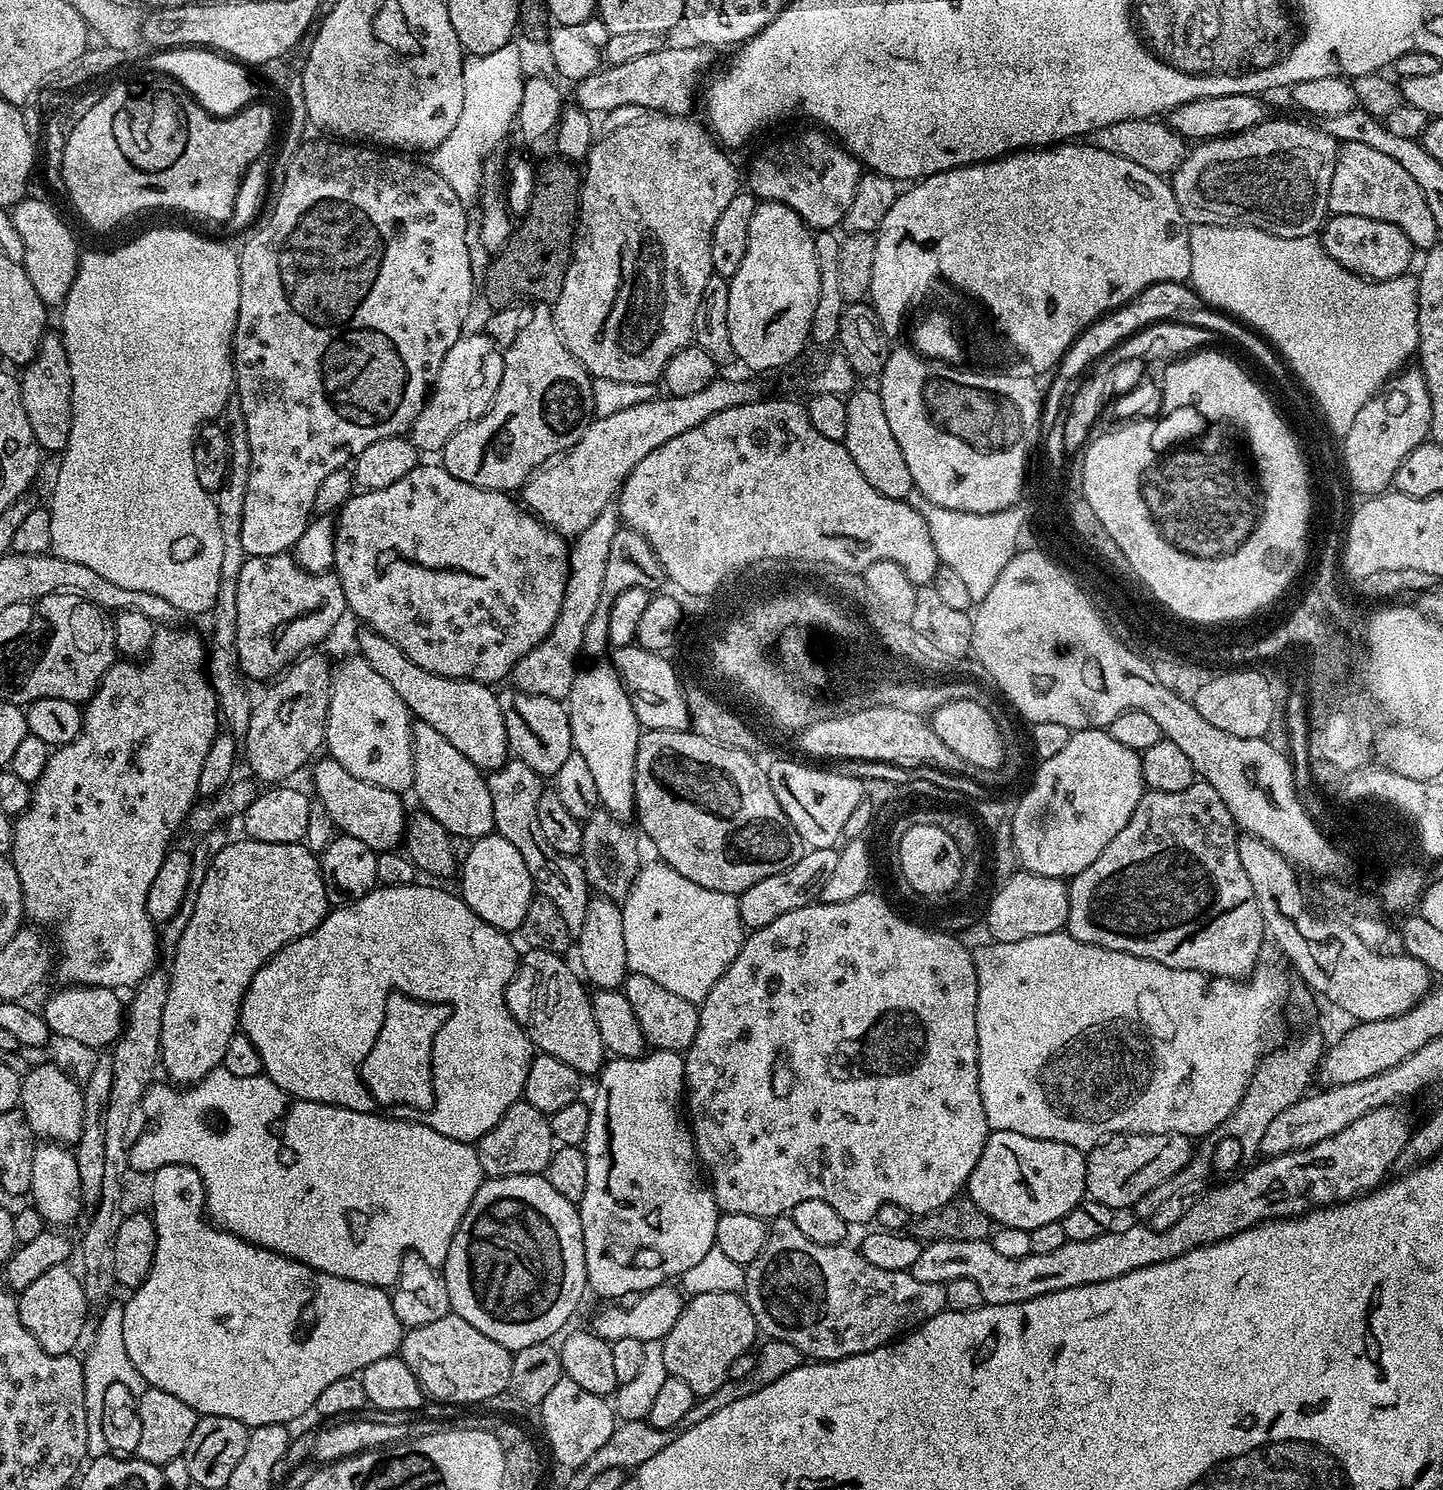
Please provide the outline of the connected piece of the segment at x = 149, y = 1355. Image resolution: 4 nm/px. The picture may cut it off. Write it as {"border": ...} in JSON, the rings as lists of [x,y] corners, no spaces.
{"border":[[[167,1164],[157,1172],[151,1173],[150,1180],[152,1180],[150,1215],[156,1224],[156,1253],[146,1282],[142,1282],[134,1289],[129,1295],[132,1296],[129,1300],[123,1301],[122,1314],[122,1339],[126,1341],[126,1354],[130,1354],[130,1362],[138,1366],[138,1374],[142,1374],[149,1388],[166,1390],[166,1394],[174,1394],[174,1398],[186,1402],[186,1406],[190,1406],[200,1416],[225,1415],[226,1418],[238,1419],[249,1430],[271,1424],[288,1426],[291,1425],[291,1420],[296,1420],[315,1409],[318,1394],[322,1394],[322,1390],[326,1390],[330,1382],[338,1382],[338,1378],[357,1375],[363,1372],[366,1366],[370,1366],[370,1362],[378,1362],[378,1358],[399,1353],[400,1342],[406,1329],[401,1324],[398,1314],[394,1314],[392,1297],[385,1289],[319,1272],[309,1264],[302,1264],[299,1260],[290,1259],[289,1256],[271,1252],[269,1248],[258,1248],[249,1240],[224,1231],[206,1215],[204,1183],[198,1170],[190,1166]]]}

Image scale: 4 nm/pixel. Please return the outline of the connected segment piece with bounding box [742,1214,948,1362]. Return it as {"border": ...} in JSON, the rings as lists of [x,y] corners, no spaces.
{"border":[[[791,1215],[775,1217],[768,1230],[766,1246],[762,1246],[762,1254],[746,1265],[744,1273],[742,1295],[754,1314],[757,1329],[765,1337],[798,1346],[805,1358],[819,1362],[862,1354],[890,1344],[901,1334],[911,1332],[947,1309],[943,1284],[918,1282],[911,1271],[880,1270],[878,1266],[870,1266],[855,1247],[848,1247],[847,1243],[824,1246],[812,1242],[798,1230],[798,1226],[794,1226]]]}

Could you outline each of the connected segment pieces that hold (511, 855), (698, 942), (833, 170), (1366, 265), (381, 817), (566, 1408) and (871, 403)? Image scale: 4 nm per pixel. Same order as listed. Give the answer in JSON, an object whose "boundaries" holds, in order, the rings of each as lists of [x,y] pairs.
{"boundaries":[[[[489,834],[474,840],[470,854],[466,855],[459,869],[459,880],[459,895],[463,896],[466,906],[482,918],[482,922],[490,922],[490,926],[509,934],[523,926],[523,918],[534,897],[534,885],[522,854],[518,854],[517,848],[506,842],[506,838]]],[[[645,863],[640,868],[632,890],[622,902],[620,913],[628,971],[646,974],[646,978],[654,978],[658,986],[666,986],[666,990],[699,1006],[704,1003],[706,994],[710,994],[714,982],[726,974],[730,962],[738,958],[738,950],[744,944],[746,929],[740,921],[740,901],[733,893],[706,890],[706,886],[690,882],[690,878],[682,878],[669,864],[655,863]]],[[[815,131],[804,132],[793,144],[780,144],[770,149],[764,160],[754,161],[748,176],[746,172],[746,184],[761,201],[773,200],[790,206],[809,228],[832,230],[843,225],[846,210],[850,210],[850,202],[854,202],[862,165],[827,131]]],[[[1358,214],[1329,215],[1318,239],[1334,262],[1369,280],[1389,280],[1405,275],[1414,253],[1412,239],[1401,228],[1378,218],[1361,218]]],[[[334,759],[319,760],[311,765],[312,784],[316,787],[314,796],[322,802],[322,806],[326,806],[326,814],[330,814],[337,829],[345,836],[358,838],[358,842],[366,842],[366,846],[373,848],[376,853],[399,849],[404,839],[406,823],[406,811],[404,812],[404,804],[400,801],[401,793],[354,778],[354,774],[347,772]]],[[[561,1378],[538,1405],[538,1420],[540,1424],[548,1421],[548,1425],[542,1428],[542,1435],[548,1439],[553,1458],[567,1470],[584,1465],[610,1439],[618,1423],[613,1405],[605,1397],[590,1394],[590,1390],[567,1378]]],[[[860,386],[848,393],[846,397],[846,438],[842,442],[850,458],[854,458],[858,470],[862,470],[862,478],[866,478],[866,482],[870,482],[870,486],[874,486],[878,494],[886,494],[886,498],[895,500],[907,500],[912,495],[914,489],[910,478],[910,466],[906,466],[906,458],[902,456],[902,449],[890,430],[890,422],[886,422],[886,410],[882,410],[882,398],[875,387]]]]}

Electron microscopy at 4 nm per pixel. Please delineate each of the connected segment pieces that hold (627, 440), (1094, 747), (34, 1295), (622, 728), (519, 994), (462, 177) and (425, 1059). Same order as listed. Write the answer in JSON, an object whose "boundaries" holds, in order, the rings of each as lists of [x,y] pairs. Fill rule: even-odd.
{"boundaries":[[[[717,378],[710,382],[710,386],[706,386],[706,390],[698,390],[698,394],[685,396],[660,394],[650,402],[638,402],[638,406],[626,406],[626,410],[618,410],[618,414],[596,416],[582,434],[582,438],[578,438],[578,442],[574,442],[572,448],[529,476],[528,483],[522,489],[525,500],[523,503],[533,516],[537,516],[555,532],[565,538],[575,538],[582,530],[586,530],[586,526],[590,526],[590,522],[594,522],[594,518],[598,518],[598,514],[602,514],[604,508],[609,507],[617,499],[620,489],[624,486],[624,479],[632,473],[634,466],[638,466],[638,462],[642,462],[642,458],[646,458],[646,454],[650,454],[650,450],[658,450],[658,446],[669,442],[670,438],[678,438],[678,434],[694,430],[694,426],[706,422],[706,418],[714,418],[714,414],[722,410],[753,404],[756,399],[758,392],[754,381]]],[[[1087,728],[1081,732],[1073,732],[1070,742],[1066,742],[1065,748],[1056,757],[1039,761],[1038,767],[1040,769],[1037,770],[1036,777],[1032,780],[1032,785],[1025,790],[1024,797],[1016,804],[1016,809],[1011,809],[1010,812],[1013,846],[1019,867],[1026,872],[1033,872],[1046,878],[1058,878],[1059,880],[1077,876],[1082,870],[1086,870],[1086,866],[1090,866],[1090,862],[1094,862],[1094,858],[1098,858],[1098,854],[1102,854],[1102,850],[1106,850],[1106,845],[1110,843],[1110,838],[1114,838],[1114,834],[1118,834],[1118,830],[1122,830],[1122,826],[1126,826],[1126,822],[1130,822],[1130,814],[1134,814],[1138,802],[1144,796],[1146,785],[1142,778],[1140,757],[1141,753],[1122,746],[1122,742],[1114,742],[1114,738],[1107,730],[1103,728]]],[[[68,1264],[54,1266],[54,1270],[46,1270],[46,1274],[41,1274],[18,1294],[18,1318],[22,1318],[22,1326],[38,1338],[38,1346],[42,1346],[46,1354],[69,1355],[84,1332],[84,1323],[90,1320],[81,1277],[70,1269]]],[[[600,664],[597,668],[577,671],[574,686],[566,701],[572,731],[572,747],[590,765],[602,808],[628,822],[634,816],[632,783],[636,773],[636,752],[642,726],[634,714],[632,700],[615,667]]],[[[528,948],[525,953],[525,956],[523,953],[519,957],[516,972],[506,990],[506,1002],[508,1009],[512,1011],[512,1016],[519,1024],[524,1025],[528,1039],[543,1055],[562,1058],[566,1066],[574,1066],[574,1070],[582,1074],[599,1073],[606,1063],[606,1049],[602,1042],[602,1034],[598,1034],[598,1025],[594,1022],[592,998],[585,981],[579,975],[576,977],[572,973],[572,968],[563,955],[534,948]]],[[[517,43],[507,44],[500,50],[494,50],[493,54],[467,55],[464,59],[461,117],[449,137],[433,149],[430,166],[450,183],[465,208],[479,201],[488,156],[513,129],[521,108],[524,81]]],[[[400,992],[388,996],[378,1038],[360,1068],[360,1077],[379,1105],[431,1111],[436,1102],[432,1074],[434,1038],[451,1013],[450,1004],[430,1003]]]]}

